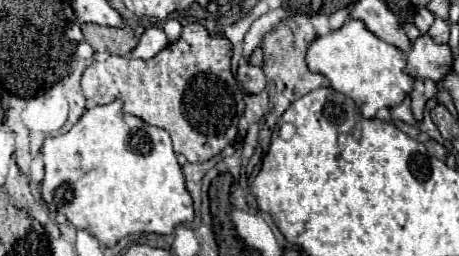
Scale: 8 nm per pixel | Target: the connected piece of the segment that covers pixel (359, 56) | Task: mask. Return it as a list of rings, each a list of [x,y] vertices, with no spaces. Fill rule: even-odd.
[[[348,20],[340,30],[318,36],[308,48],[306,62],[312,72],[324,74],[336,92],[350,96],[364,118],[374,118],[380,108],[398,106],[414,88],[414,78],[404,74],[406,54],[376,38],[360,20]]]

